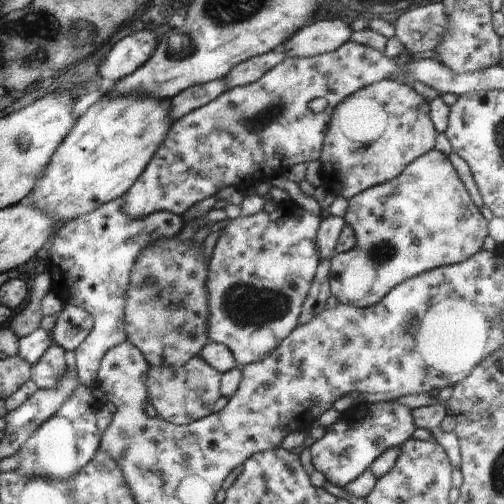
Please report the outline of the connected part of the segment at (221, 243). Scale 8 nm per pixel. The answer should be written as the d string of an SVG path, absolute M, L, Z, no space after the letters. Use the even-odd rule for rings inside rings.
M289 199L276 205L272 212L259 213L228 220L220 225L218 238L208 270L208 338L224 344L242 368L246 364L271 356L276 346L296 328L317 267L322 260L316 244L321 214L311 214L296 201Z

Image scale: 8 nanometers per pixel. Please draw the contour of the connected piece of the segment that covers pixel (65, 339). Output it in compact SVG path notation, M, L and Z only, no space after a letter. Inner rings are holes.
M70 304L64 305L52 330L51 339L64 351L76 351L92 328L92 316L86 310Z

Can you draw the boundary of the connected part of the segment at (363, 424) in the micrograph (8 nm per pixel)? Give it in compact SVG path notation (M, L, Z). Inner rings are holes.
M376 398L348 410L338 422L325 428L324 436L310 446L312 465L324 474L328 483L345 488L359 478L364 470L368 470L386 450L407 442L415 429L410 408Z

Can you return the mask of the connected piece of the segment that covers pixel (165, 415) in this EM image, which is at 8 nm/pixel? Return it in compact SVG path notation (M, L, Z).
M199 355L190 358L182 366L150 366L146 380L146 402L150 402L158 412L158 417L170 424L188 425L213 413L215 402L221 397L220 394L221 373L209 366Z

